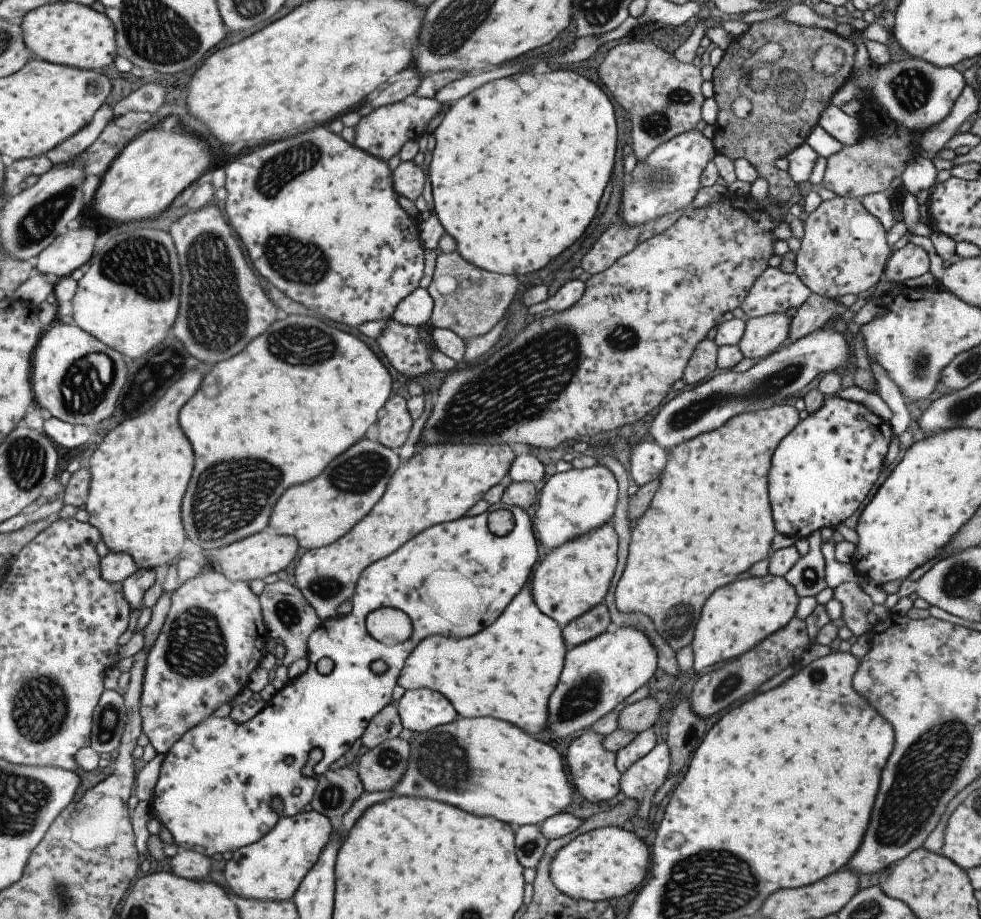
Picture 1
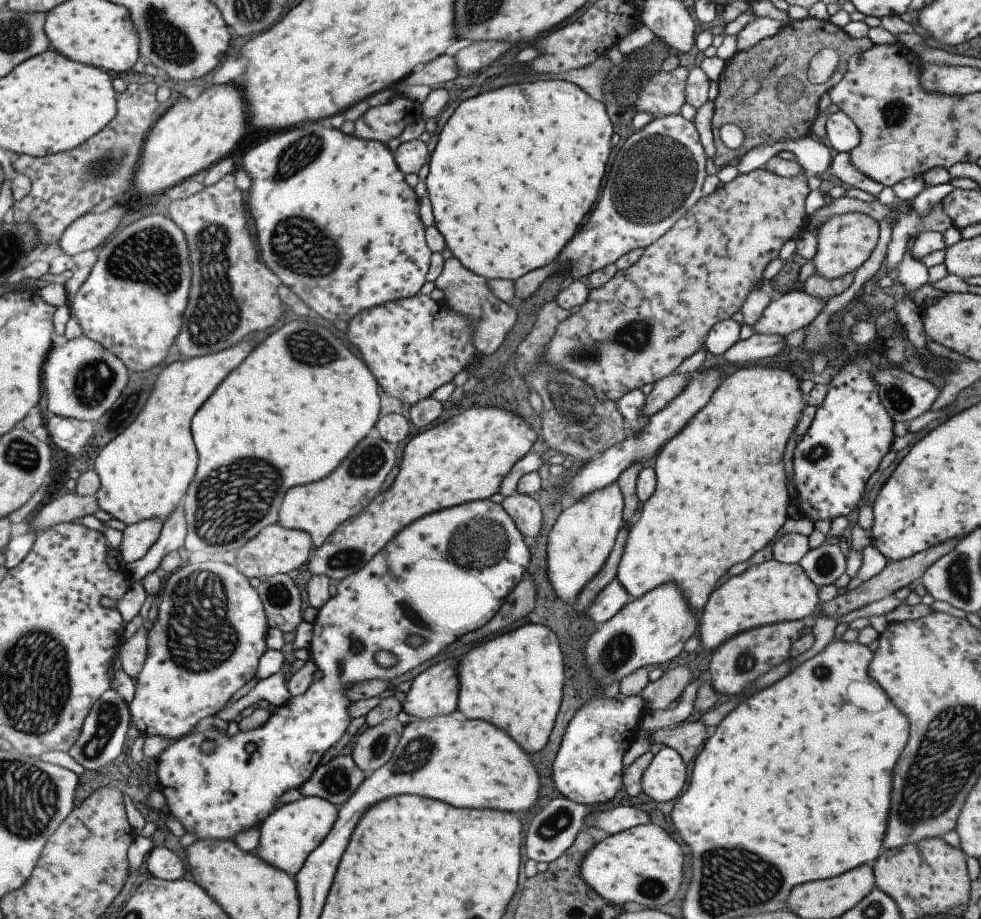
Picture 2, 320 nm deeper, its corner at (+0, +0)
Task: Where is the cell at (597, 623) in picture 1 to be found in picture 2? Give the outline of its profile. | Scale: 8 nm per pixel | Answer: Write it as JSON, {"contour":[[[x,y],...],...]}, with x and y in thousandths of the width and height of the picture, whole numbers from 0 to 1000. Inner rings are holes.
{"contour":[[[626,630],[617,638],[602,655],[602,659],[598,664],[594,664],[594,668],[607,678],[617,678],[622,675],[636,658],[643,653],[635,642],[635,638]]]}

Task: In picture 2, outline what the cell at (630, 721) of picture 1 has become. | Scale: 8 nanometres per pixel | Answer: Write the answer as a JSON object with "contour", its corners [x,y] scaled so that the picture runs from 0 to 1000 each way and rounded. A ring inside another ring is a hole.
{"contour":[[[690,725],[677,731],[667,742],[662,741],[650,756],[662,774],[679,771],[704,741],[702,727]]]}

